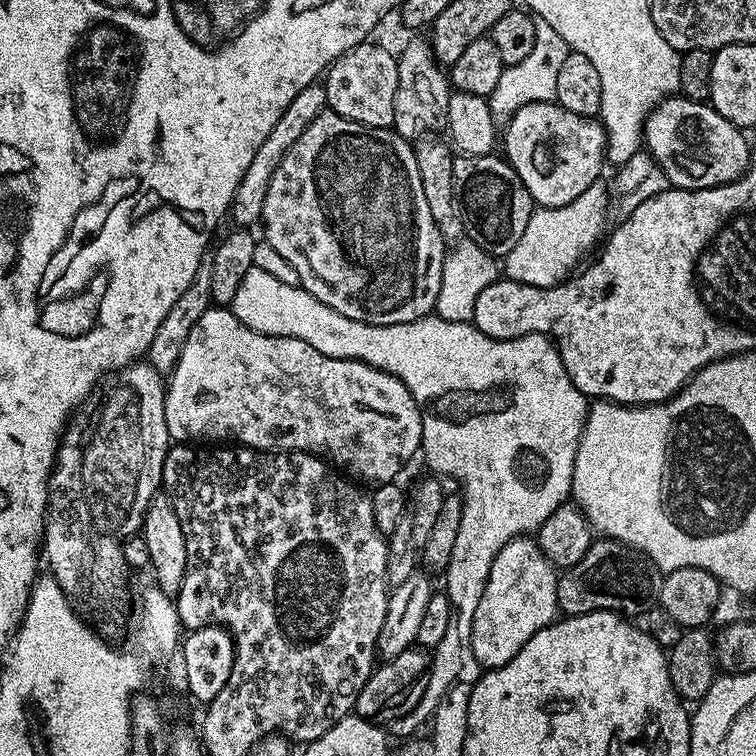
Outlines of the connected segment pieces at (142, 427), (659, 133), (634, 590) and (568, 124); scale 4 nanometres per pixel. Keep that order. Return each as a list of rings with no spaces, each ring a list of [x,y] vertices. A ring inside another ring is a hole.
[[[137,362],[135,364],[127,364],[124,368],[115,369],[111,374],[103,377],[101,379],[98,387],[93,391],[92,395],[88,397],[87,400],[84,401],[83,404],[80,405],[79,408],[76,409],[75,412],[72,413],[72,418],[68,422],[67,428],[64,429],[64,435],[60,438],[60,448],[56,452],[56,462],[52,466],[52,475],[48,478],[48,514],[44,517],[44,538],[42,541],[42,552],[46,557],[46,564],[48,560],[48,568],[47,571],[53,578],[58,582],[58,586],[63,590],[65,596],[68,597],[69,600],[72,601],[77,612],[83,614],[85,617],[88,616],[101,616],[104,620],[116,620],[120,616],[120,611],[123,610],[124,607],[128,604],[128,588],[124,585],[124,552],[120,549],[120,543],[123,542],[127,536],[136,536],[140,531],[140,527],[144,524],[144,515],[146,514],[146,506],[149,504],[154,497],[161,491],[162,481],[164,479],[164,463],[166,462],[166,454],[168,453],[168,449],[170,447],[170,437],[168,435],[168,431],[166,430],[166,406],[164,405],[164,393],[166,391],[166,380],[165,377],[158,370],[154,370],[154,366],[147,362]],[[92,528],[93,536],[88,540],[88,531]]]
[[[677,94],[665,98],[648,115],[644,122],[643,147],[662,166],[671,187],[713,188],[734,182],[747,170],[750,149],[744,136],[747,135],[741,129],[715,112],[711,103],[688,100]]]
[[[600,538],[582,554],[582,562],[557,579],[556,607],[564,616],[619,612],[625,618],[635,618],[657,607],[661,579],[659,566],[646,553],[617,540]]]
[[[555,102],[522,106],[518,114],[508,119],[502,132],[502,146],[503,142],[503,155],[518,178],[522,178],[526,190],[530,190],[533,201],[542,208],[574,202],[586,186],[601,179],[600,171],[606,168],[608,143],[603,124],[599,119],[574,114]]]

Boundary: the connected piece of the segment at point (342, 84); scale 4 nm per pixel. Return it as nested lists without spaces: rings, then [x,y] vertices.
[[[365,42],[342,54],[328,65],[322,83],[328,99],[327,107],[359,124],[371,128],[392,128],[394,122],[394,94],[398,94],[397,57],[380,44]]]

